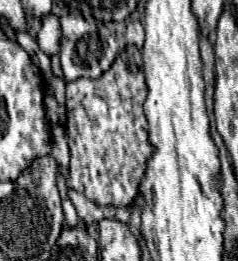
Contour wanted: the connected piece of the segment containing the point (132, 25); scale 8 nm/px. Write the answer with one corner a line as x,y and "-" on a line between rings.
129,21
127,23
127,33
125,33
127,41
135,47
143,47
143,41
145,41
145,29
141,25
141,21

